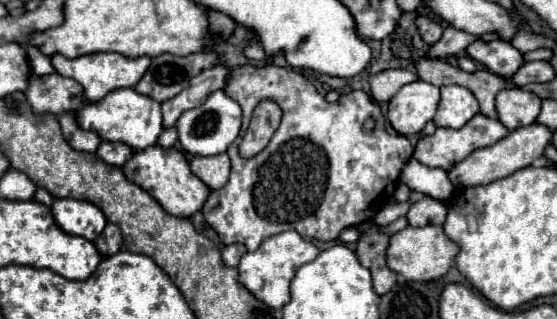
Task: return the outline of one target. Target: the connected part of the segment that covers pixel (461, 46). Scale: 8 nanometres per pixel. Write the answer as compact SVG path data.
M447 27L443 31L443 37L439 39L439 43L435 43L431 49L429 49L429 57L447 57L447 55L457 55L461 51L465 51L465 47L475 41L475 39L483 39L483 41L489 41L489 39L499 39L495 33L487 33L483 37L475 37L475 35L469 35L469 33L463 33L459 29L451 29Z

